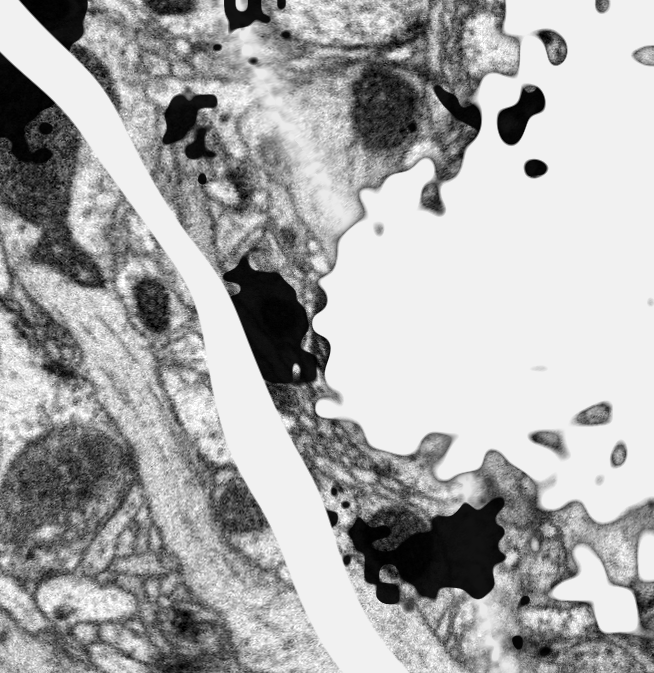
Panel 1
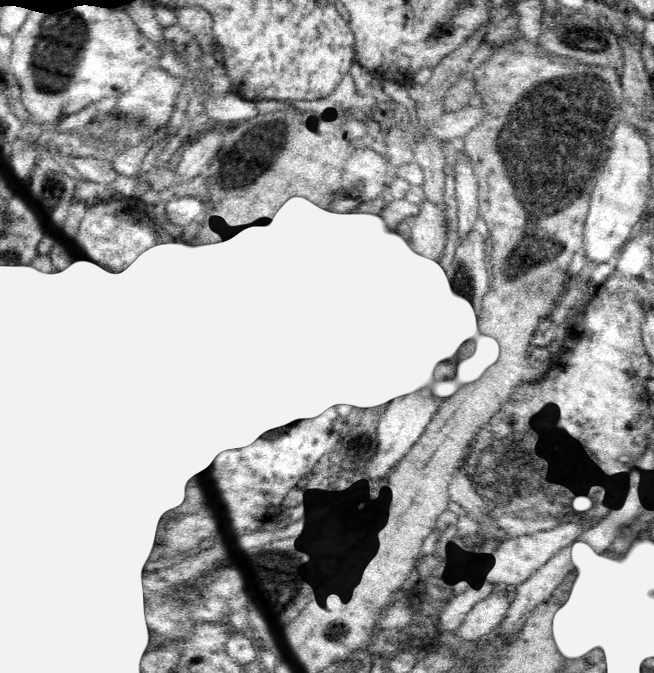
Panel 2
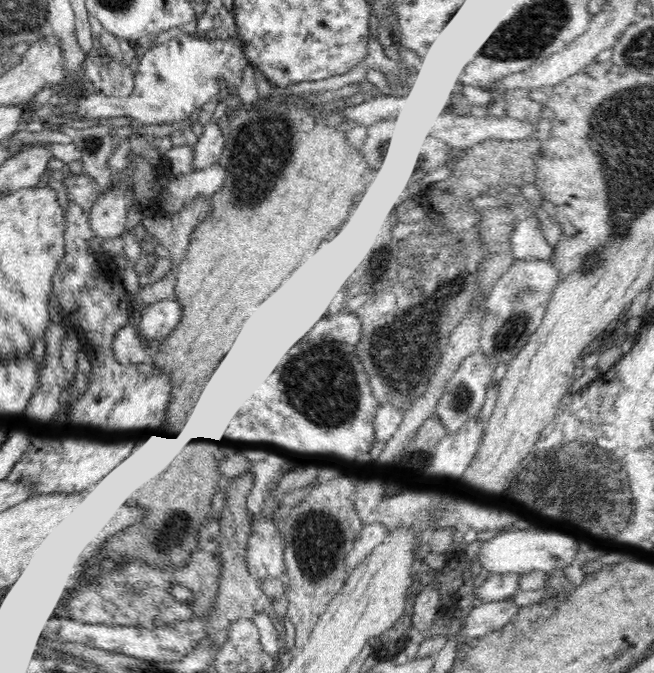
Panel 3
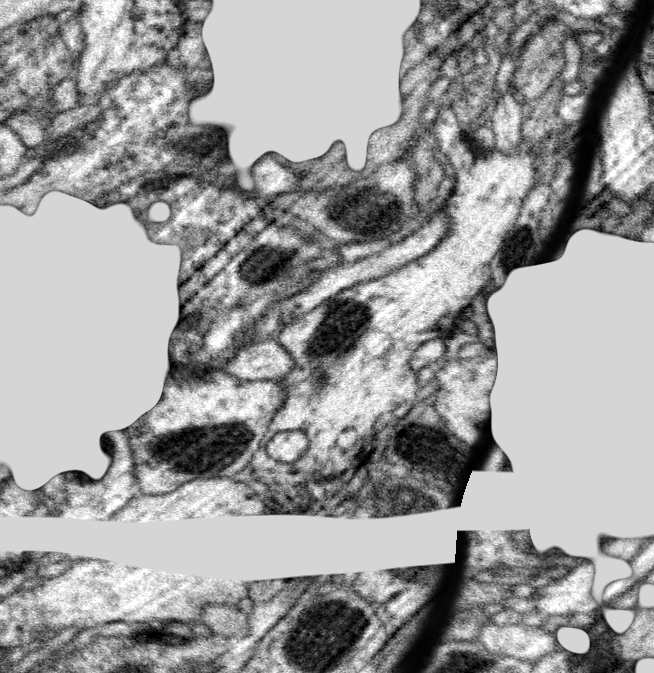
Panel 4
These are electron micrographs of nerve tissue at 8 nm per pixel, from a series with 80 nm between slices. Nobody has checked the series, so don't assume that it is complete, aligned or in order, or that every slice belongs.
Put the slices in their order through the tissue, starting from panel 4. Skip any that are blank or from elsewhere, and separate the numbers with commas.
4, 2, 1, 3

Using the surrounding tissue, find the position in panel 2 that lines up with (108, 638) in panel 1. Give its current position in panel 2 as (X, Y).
(479, 603)

